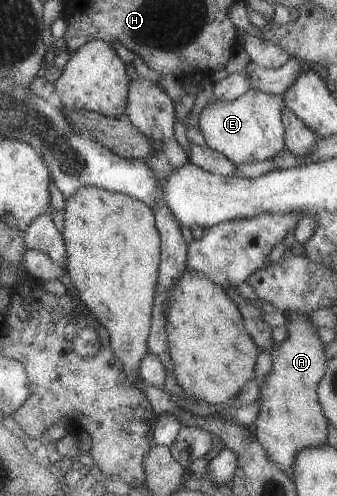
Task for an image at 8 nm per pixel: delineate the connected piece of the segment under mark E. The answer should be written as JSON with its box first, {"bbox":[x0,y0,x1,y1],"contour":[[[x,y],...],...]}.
{"bbox":[199,87,286,165],"contour":[[[251,87],[236,100],[217,100],[206,105],[199,114],[199,130],[210,149],[223,154],[235,165],[273,161],[286,150],[284,107],[283,95],[273,95]]]}

